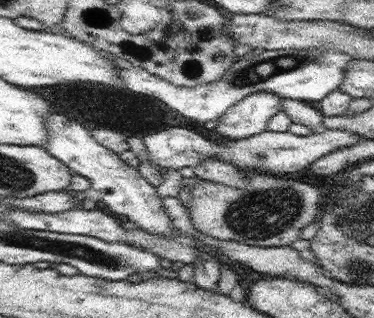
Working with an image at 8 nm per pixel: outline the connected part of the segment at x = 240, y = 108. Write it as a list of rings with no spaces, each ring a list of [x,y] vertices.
[[[251,93],[231,105],[221,117],[217,117],[219,123],[215,133],[231,141],[263,133],[267,131],[269,119],[281,111],[281,101],[283,97],[275,93]]]

